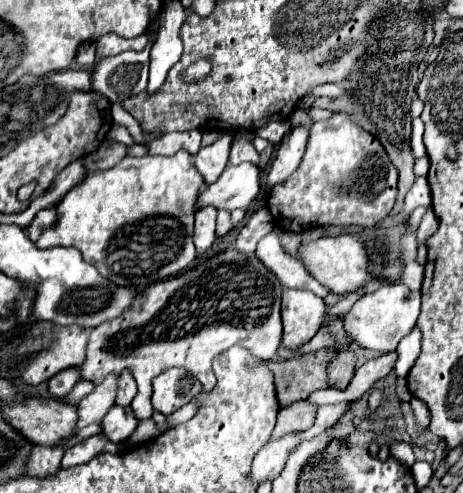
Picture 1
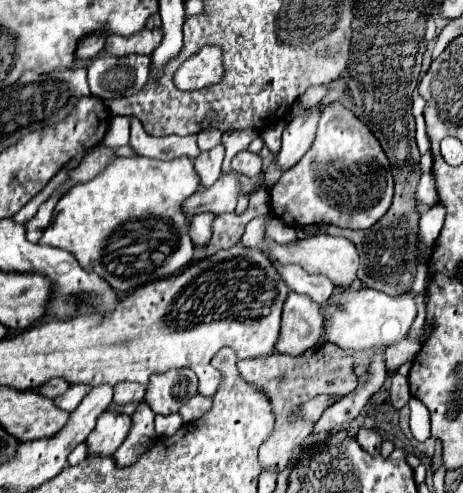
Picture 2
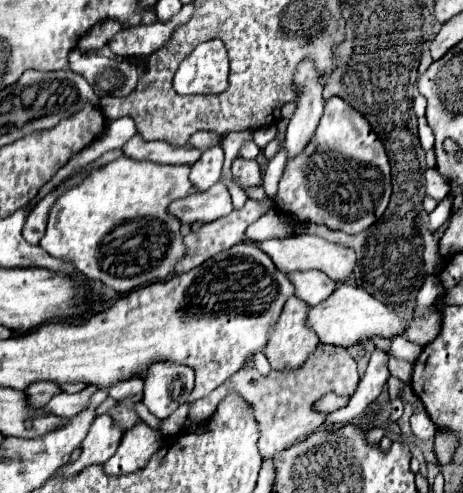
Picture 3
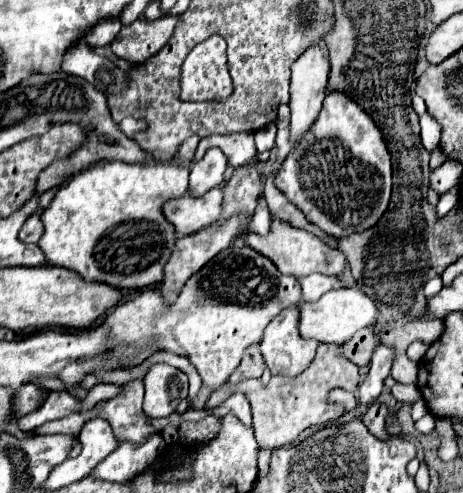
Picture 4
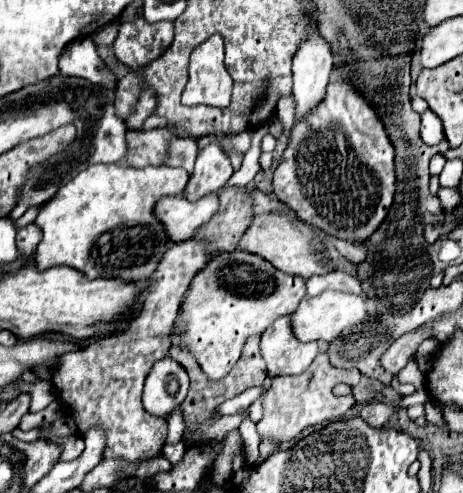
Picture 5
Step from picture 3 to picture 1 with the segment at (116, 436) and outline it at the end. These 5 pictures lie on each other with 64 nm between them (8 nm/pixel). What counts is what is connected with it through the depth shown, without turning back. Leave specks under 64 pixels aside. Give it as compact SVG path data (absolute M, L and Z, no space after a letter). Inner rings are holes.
M112 406L112 412L104 416L104 428L100 434L108 436L108 440L122 444L128 440L128 436L136 430L138 420L132 414L132 408L122 408L122 406Z

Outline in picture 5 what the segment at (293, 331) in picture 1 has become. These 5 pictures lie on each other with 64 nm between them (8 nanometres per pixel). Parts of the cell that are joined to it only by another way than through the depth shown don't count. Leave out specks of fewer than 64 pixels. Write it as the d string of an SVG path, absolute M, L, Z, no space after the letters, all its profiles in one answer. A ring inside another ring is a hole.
M290 316L274 320L262 334L262 358L274 376L302 374L320 352L318 342L300 342L290 328Z

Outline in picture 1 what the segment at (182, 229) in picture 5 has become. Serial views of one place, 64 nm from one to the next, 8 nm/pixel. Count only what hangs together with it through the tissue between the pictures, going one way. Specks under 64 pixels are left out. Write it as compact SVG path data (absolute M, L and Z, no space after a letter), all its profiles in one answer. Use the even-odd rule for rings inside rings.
M228 164L222 176L200 192L196 208L214 206L216 210L228 210L228 212L232 212L234 208L248 210L258 192L260 192L260 168L252 164L240 164L240 166Z

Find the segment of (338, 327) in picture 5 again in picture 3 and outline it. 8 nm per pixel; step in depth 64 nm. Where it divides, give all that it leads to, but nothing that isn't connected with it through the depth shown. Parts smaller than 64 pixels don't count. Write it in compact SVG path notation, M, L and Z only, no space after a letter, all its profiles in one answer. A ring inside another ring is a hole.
M340 284L332 292L332 296L328 296L318 306L310 308L308 328L312 328L316 332L316 336L320 338L320 342L324 342L324 344L350 348L358 342L370 340L374 336L382 336L382 338L400 336L404 332L404 320L402 320L402 314L398 310L392 310L390 306L382 304L380 300L370 296L364 288Z

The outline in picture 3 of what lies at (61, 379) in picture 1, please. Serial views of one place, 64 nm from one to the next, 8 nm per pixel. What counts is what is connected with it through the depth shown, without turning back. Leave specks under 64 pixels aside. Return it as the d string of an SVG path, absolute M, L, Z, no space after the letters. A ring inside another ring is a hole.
M36 382L36 384L30 384L24 392L28 392L28 398L32 400L32 404L36 404L36 408L40 408L52 396L56 396L60 392L60 388L58 388L58 384L52 384L52 382Z

